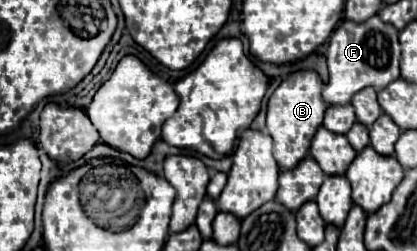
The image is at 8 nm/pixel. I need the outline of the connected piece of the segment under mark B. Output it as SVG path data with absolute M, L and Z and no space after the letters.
M299 70L289 74L271 94L267 104L267 132L273 138L273 156L281 170L291 170L307 156L313 134L323 124L327 104L321 98L321 90L323 82L315 70Z

